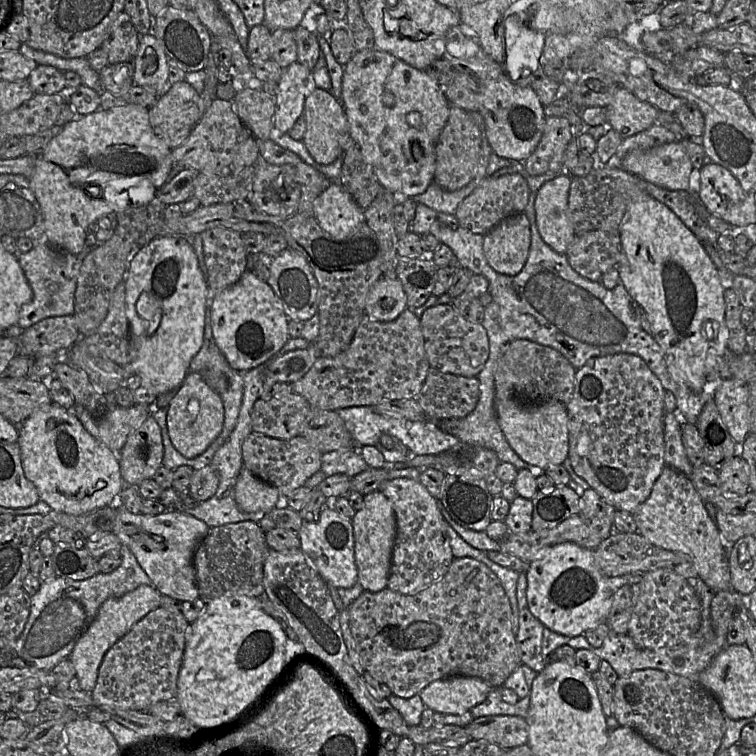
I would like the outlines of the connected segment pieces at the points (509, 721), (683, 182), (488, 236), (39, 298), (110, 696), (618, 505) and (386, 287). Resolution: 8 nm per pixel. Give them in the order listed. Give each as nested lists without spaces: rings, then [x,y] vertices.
[[[485,716],[475,718],[466,726],[472,740],[487,741],[503,750],[528,743],[528,724],[518,716]]]
[[[679,141],[662,144],[650,150],[633,151],[623,159],[621,168],[649,183],[672,191],[689,190],[693,172],[692,163]]]
[[[518,213],[484,235],[483,252],[496,272],[514,276],[525,266],[530,245],[530,222],[524,213]]]
[[[43,240],[35,242],[35,246],[29,252],[18,254],[18,262],[32,289],[33,297],[30,302],[21,307],[17,325],[26,329],[45,318],[74,314],[75,291],[80,267],[93,248],[85,246],[79,254],[73,255],[55,249]]]
[[[158,607],[139,620],[105,654],[91,692],[96,707],[148,711],[155,703],[176,697],[189,623],[180,612]]]
[[[618,353],[594,358],[594,365],[575,372],[574,391],[566,405],[568,413],[568,460],[584,479],[616,510],[633,514],[651,494],[654,483],[666,467],[663,418],[665,390],[645,361],[634,354]]]
[[[380,278],[371,287],[365,303],[366,315],[381,322],[395,320],[406,308],[406,293],[398,278]]]

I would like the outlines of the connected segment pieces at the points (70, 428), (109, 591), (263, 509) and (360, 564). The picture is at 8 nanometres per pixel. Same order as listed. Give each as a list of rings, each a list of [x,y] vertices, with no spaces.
[[[51,404],[36,411],[20,425],[18,442],[25,477],[35,485],[40,500],[53,511],[71,515],[85,514],[110,505],[123,488],[120,463],[114,452],[92,436],[71,410]]]
[[[123,545],[121,548],[121,564],[111,573],[98,573],[86,580],[72,580],[67,578],[59,578],[56,577],[53,581],[41,581],[39,590],[30,598],[30,614],[25,624],[24,630],[21,635],[16,640],[13,647],[9,650],[2,650],[3,652],[7,652],[10,654],[10,665],[9,667],[22,667],[22,666],[32,666],[40,670],[51,671],[61,660],[69,658],[76,642],[80,639],[80,637],[87,631],[93,620],[95,619],[97,612],[104,601],[110,598],[117,598],[125,595],[126,593],[134,590],[140,585],[151,585],[152,581],[146,574],[146,572],[142,569],[140,564],[138,563],[136,557],[131,552],[131,550]]]
[[[244,466],[237,478],[234,494],[238,507],[248,513],[267,513],[276,506],[285,505],[276,487],[261,481]]]
[[[380,491],[364,496],[364,506],[352,519],[354,530],[355,562],[358,581],[367,592],[376,593],[388,588],[393,547],[396,538],[396,516],[389,499]]]

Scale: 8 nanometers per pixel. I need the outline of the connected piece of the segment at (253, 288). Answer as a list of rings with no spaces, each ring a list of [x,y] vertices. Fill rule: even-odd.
[[[244,271],[233,285],[214,296],[211,307],[214,340],[229,365],[238,372],[267,363],[290,339],[284,308],[267,282]]]

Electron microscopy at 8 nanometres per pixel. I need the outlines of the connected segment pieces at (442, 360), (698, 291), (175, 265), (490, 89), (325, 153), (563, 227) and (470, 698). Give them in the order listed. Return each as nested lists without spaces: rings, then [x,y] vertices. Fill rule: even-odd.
[[[437,304],[424,311],[420,326],[432,368],[458,376],[478,376],[489,356],[489,340],[481,323],[469,322],[451,304]]]
[[[653,197],[630,205],[621,224],[620,241],[619,283],[646,312],[651,336],[661,347],[672,378],[691,392],[700,393],[708,374],[720,366],[721,357],[728,351],[726,289],[719,270],[703,243]]]
[[[161,236],[143,246],[131,260],[125,282],[125,310],[130,328],[131,376],[139,375],[156,396],[177,390],[204,338],[208,284],[200,270],[191,238]]]
[[[506,75],[494,80],[478,81],[481,91],[479,109],[493,152],[511,161],[525,161],[537,148],[547,117],[543,104],[531,87],[521,86]]]
[[[311,72],[311,87],[309,94],[305,99],[303,117],[306,121],[306,132],[302,142],[314,160],[322,165],[328,165],[334,162],[343,152],[348,148],[351,140],[349,134],[349,124],[344,111],[343,104],[340,103],[331,92],[320,89],[312,85],[312,72]]]
[[[561,173],[541,186],[534,201],[540,236],[550,248],[563,255],[575,235],[568,217],[571,182],[572,176]]]
[[[450,676],[433,681],[419,695],[434,712],[464,714],[482,703],[493,688],[478,677]]]

